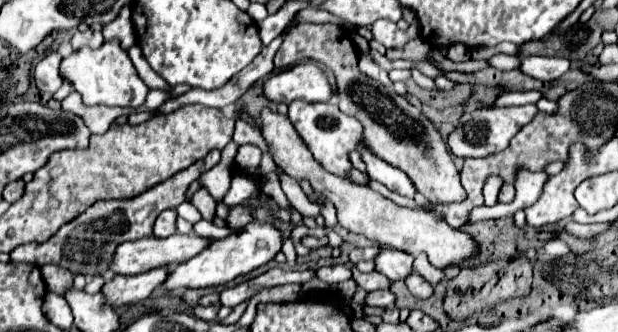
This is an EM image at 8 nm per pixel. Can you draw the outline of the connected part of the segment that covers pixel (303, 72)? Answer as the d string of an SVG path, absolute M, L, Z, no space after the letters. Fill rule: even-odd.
M298 63L268 77L264 81L264 95L270 101L290 105L296 99L326 103L336 95L336 91L320 67L314 63Z

